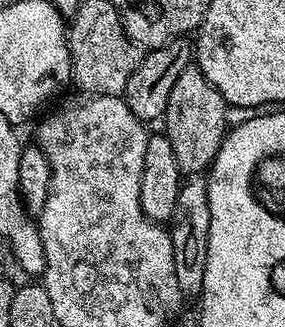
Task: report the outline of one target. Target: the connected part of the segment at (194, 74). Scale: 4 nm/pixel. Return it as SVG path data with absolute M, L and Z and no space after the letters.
M198 65L186 67L181 77L177 77L169 93L169 105L162 122L167 123L165 133L169 137L169 145L173 145L180 176L203 175L215 162L223 138L229 130L229 124L225 121L227 106L221 93L217 93L215 86L207 80L205 73L201 73Z

